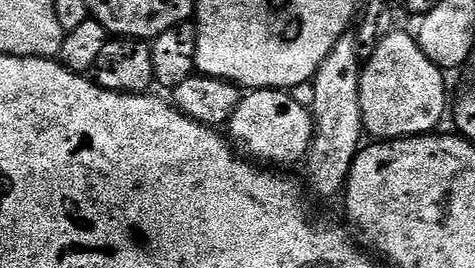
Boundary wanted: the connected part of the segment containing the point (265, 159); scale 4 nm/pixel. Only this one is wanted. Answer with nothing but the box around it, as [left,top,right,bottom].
[227,89,314,167]

